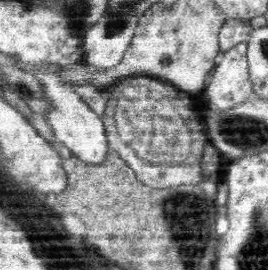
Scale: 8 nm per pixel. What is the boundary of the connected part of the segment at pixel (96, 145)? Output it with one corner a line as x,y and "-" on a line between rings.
43,67
41,71
37,69
33,73
46,83
47,92
57,106
51,115
47,115
47,119
55,131
56,139
64,143
73,155
81,161
97,167
105,165
109,161
112,149
107,139
107,130
103,124
102,116
91,110
86,103
83,103
80,96
71,90
70,84
58,79
52,73
52,69

